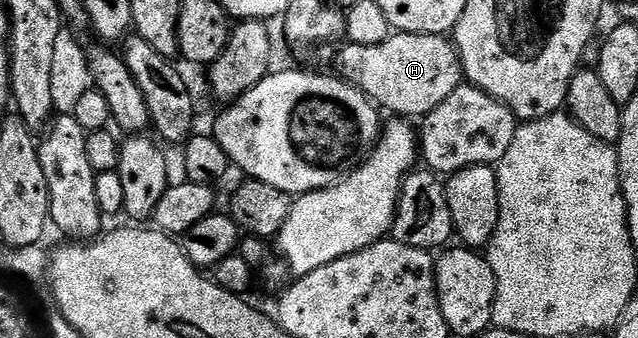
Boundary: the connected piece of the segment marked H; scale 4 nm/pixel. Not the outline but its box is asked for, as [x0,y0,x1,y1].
[338,31,464,119]

